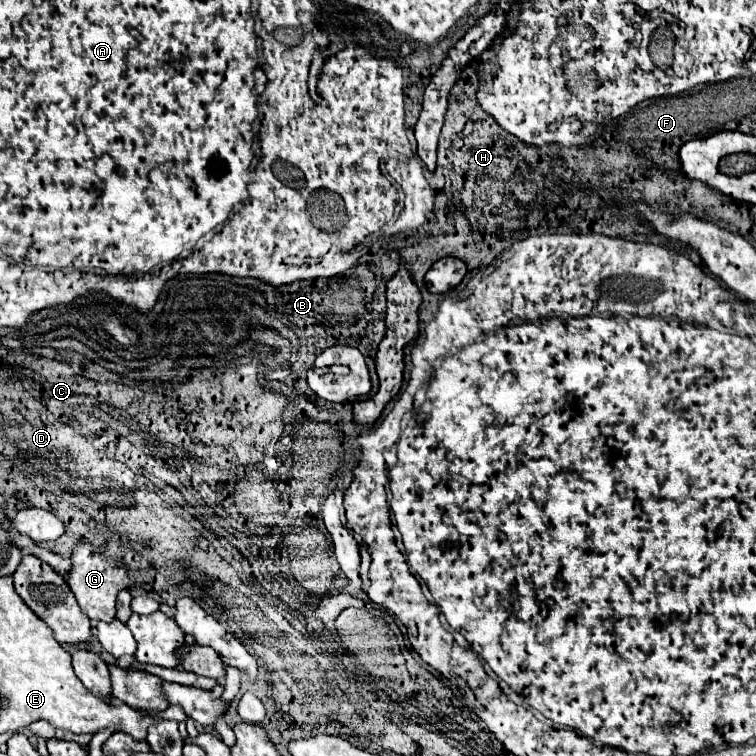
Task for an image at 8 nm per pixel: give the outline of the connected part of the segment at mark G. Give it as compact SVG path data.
M80 544L74 548L72 552L72 572L66 578L68 586L72 588L82 612L90 618L90 620L104 620L104 622L112 622L116 616L116 596L122 588L130 588L132 580L126 574L124 568L120 568L118 564L114 564L112 560L108 560L102 550L90 546L90 544Z

